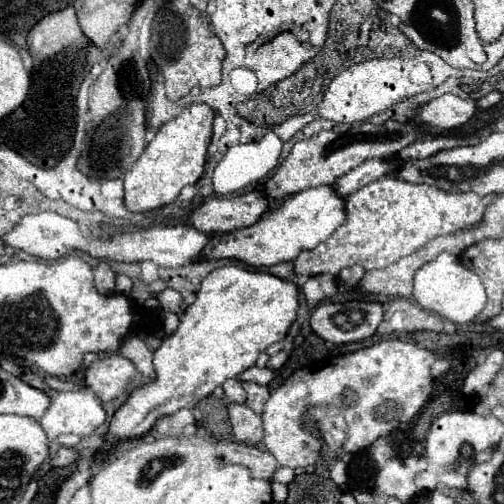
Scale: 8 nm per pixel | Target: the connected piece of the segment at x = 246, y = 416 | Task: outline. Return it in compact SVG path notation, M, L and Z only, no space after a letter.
M228 404L232 432L238 442L258 444L262 440L262 418L246 404Z

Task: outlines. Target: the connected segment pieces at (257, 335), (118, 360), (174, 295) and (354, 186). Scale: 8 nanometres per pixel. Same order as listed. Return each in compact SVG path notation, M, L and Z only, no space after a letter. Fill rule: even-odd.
M234 264L222 266L214 272L210 272L196 292L196 300L184 310L180 316L178 328L162 338L162 344L154 350L154 372L156 378L150 378L146 384L138 386L128 400L116 408L114 416L110 418L110 426L104 434L104 442L116 444L130 438L140 438L146 432L152 430L152 426L180 408L194 408L200 398L212 394L218 386L224 384L228 378L236 378L240 372L252 368L256 364L256 358L260 352L264 352L268 346L282 340L290 328L290 324L296 318L298 312L298 290L296 284L280 280L266 272L248 272L246 268L238 268Z
M118 354L98 358L88 368L84 368L84 388L92 390L102 402L108 402L124 392L134 374L134 364Z
M172 288L162 290L160 294L156 294L156 298L160 300L160 304L162 304L162 308L164 308L164 310L172 310L172 312L176 312L176 308L178 308L178 304L180 304L178 292L176 292L176 290L172 290Z
M366 160L360 166L356 166L354 170L346 172L346 176L340 176L338 182L334 184L334 188L338 188L338 196L348 196L348 194L358 192L366 184L394 172L394 168L396 168L396 164L390 164L388 160Z

